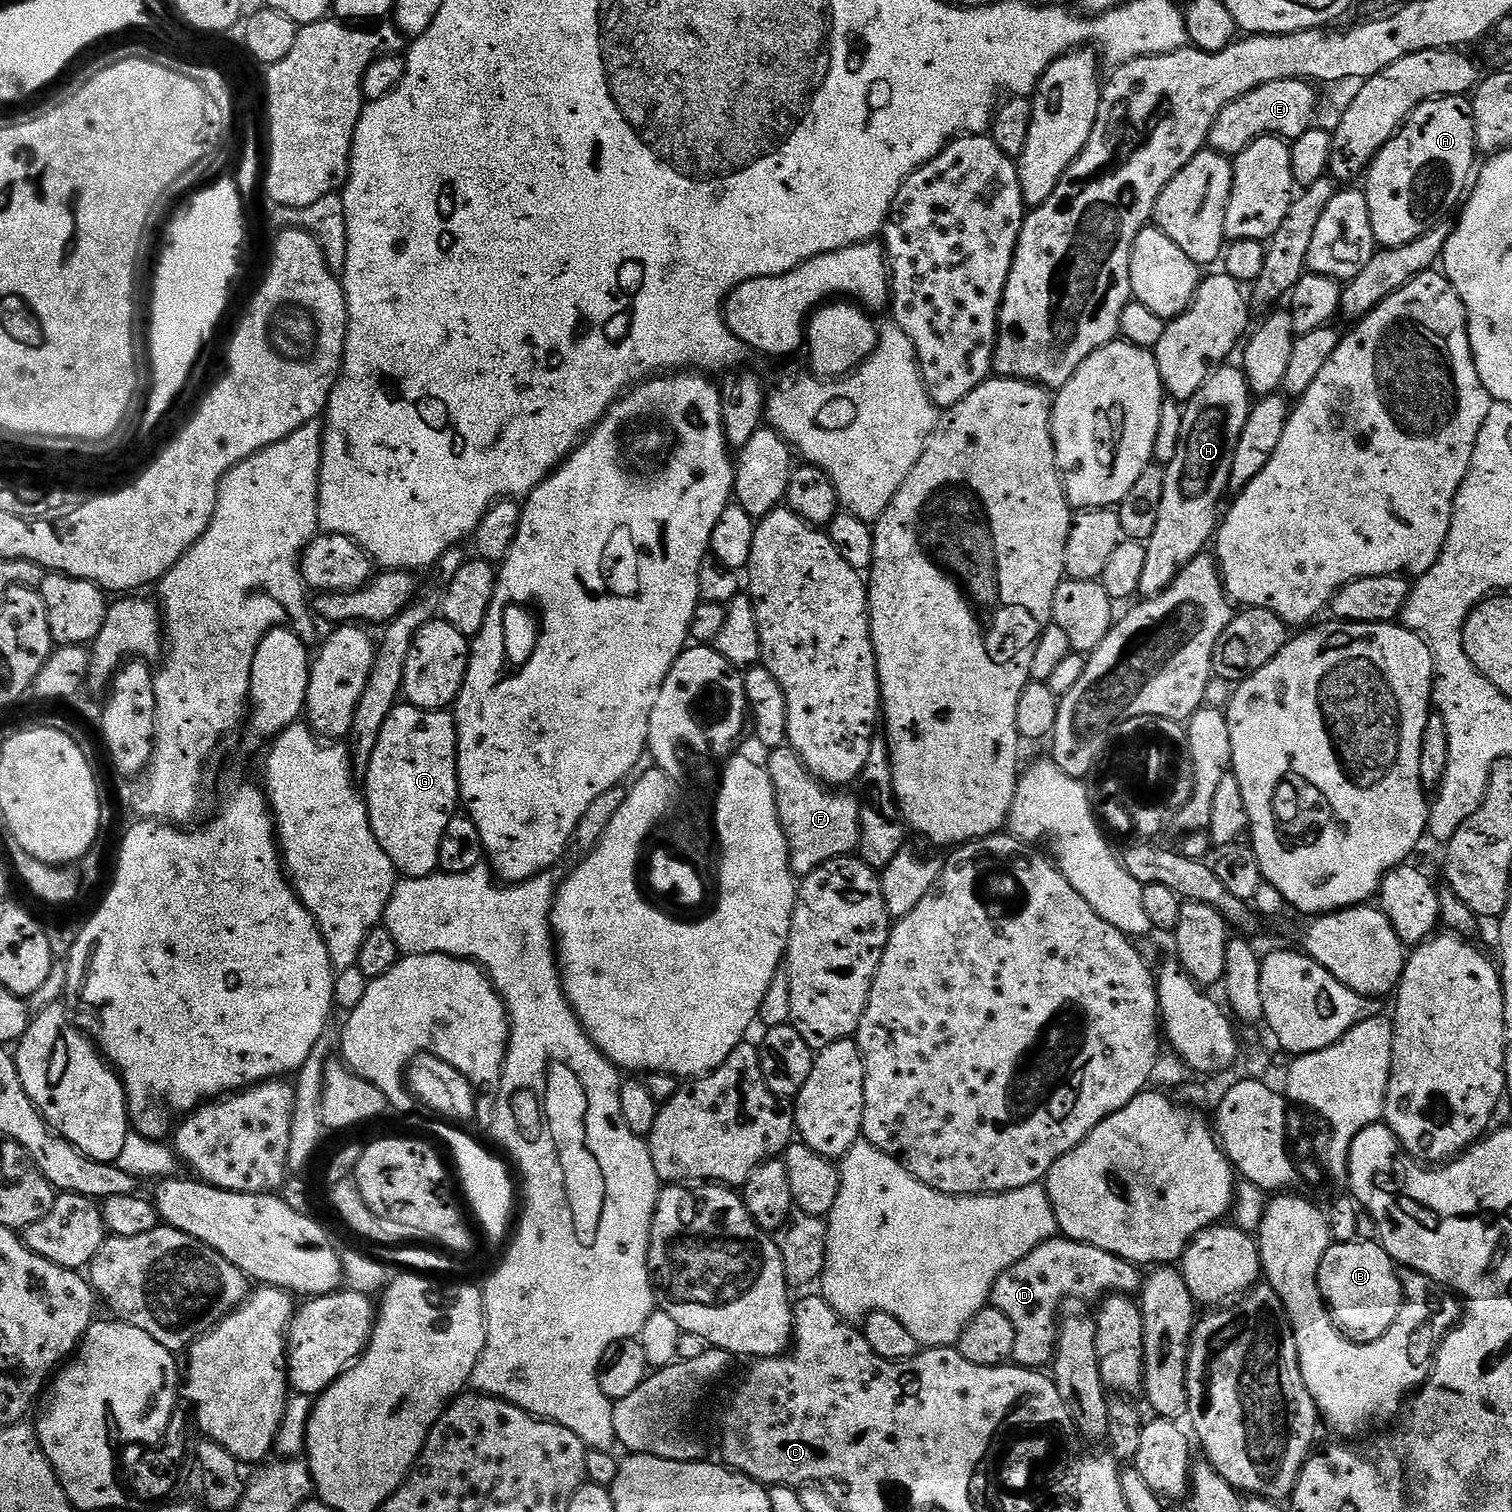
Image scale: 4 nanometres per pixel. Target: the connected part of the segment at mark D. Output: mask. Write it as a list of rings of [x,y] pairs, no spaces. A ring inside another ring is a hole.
[[[1053,1238],[1042,1242],[1034,1250],[1030,1250],[1030,1254],[1026,1254],[1026,1258],[1022,1258],[1014,1266],[1010,1266],[1010,1270],[1006,1270],[999,1278],[995,1287],[992,1288],[992,1299],[990,1301],[991,1307],[1002,1310],[1002,1314],[1006,1314],[1006,1318],[1010,1318],[1010,1326],[1014,1326],[1014,1354],[1012,1360],[1015,1361],[1019,1367],[1031,1368],[1033,1370],[1043,1369],[1045,1366],[1051,1365],[1052,1357],[1056,1355],[1056,1337],[1058,1335],[1058,1321],[1061,1319],[1062,1311],[1060,1307],[1063,1306],[1067,1300],[1093,1300],[1093,1302],[1099,1301],[1105,1296],[1111,1296],[1113,1294],[1136,1294],[1141,1291],[1142,1288],[1142,1272],[1141,1269],[1135,1264],[1131,1264],[1129,1260],[1123,1260],[1120,1256],[1110,1254],[1106,1250],[1101,1248],[1095,1248],[1089,1244],[1083,1244],[1077,1240],[1070,1240],[1067,1238]]]

